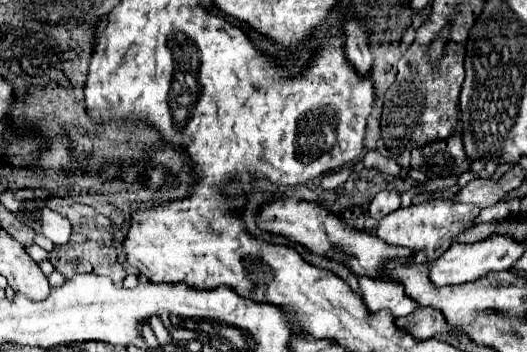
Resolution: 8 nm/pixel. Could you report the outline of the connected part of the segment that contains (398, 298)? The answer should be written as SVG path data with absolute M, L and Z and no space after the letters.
M359 277L359 293L369 313L389 311L393 317L401 317L421 309L421 305L403 291L401 283L393 279Z

